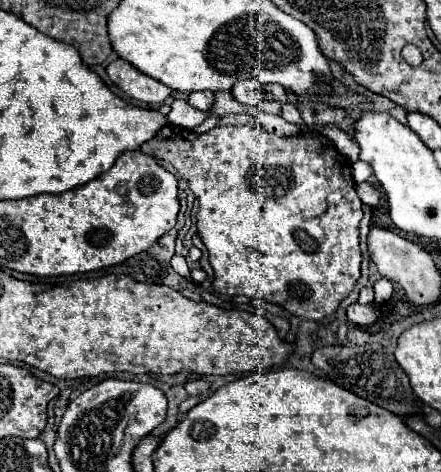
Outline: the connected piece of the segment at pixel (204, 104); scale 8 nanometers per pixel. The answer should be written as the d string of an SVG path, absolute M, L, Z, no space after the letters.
M193 92L193 94L189 94L189 100L187 102L191 106L195 106L195 108L209 110L213 106L213 94L211 92Z

